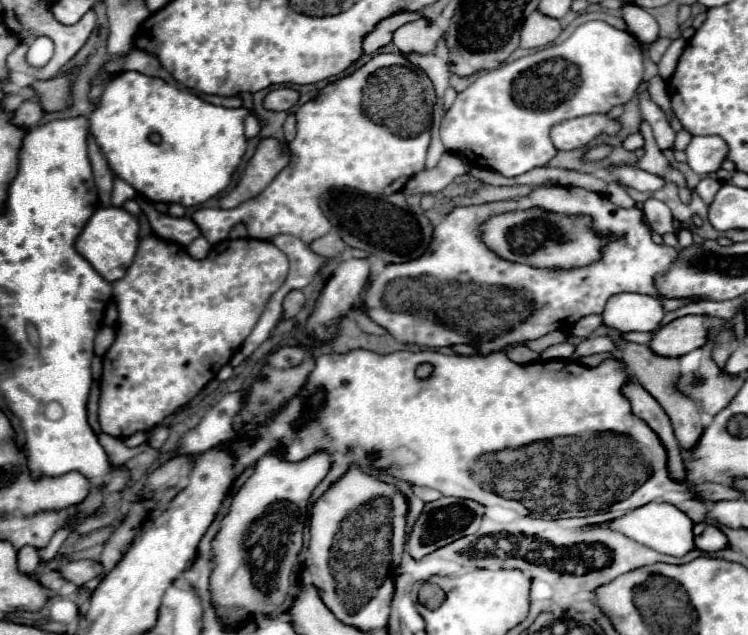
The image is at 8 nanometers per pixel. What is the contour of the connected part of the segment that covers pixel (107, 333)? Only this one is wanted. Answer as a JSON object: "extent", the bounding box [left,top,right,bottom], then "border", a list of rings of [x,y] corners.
{"extent":[95,326,115,356],"border":[[[103,326],[97,332],[97,338],[95,338],[95,354],[103,356],[107,352],[107,348],[113,344],[113,340],[115,340],[115,328],[113,326]]]}

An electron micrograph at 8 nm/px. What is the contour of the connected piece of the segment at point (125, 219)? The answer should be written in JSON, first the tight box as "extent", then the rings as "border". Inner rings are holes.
{"extent":[75,208,139,282],"border":[[[97,208],[89,218],[85,228],[75,240],[77,252],[107,280],[115,282],[125,276],[125,270],[131,266],[139,244],[139,224],[137,218],[125,212],[123,208]]]}

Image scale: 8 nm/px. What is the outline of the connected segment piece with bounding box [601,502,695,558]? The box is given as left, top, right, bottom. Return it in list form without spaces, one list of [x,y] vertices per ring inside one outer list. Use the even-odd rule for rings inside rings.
[[[649,502],[645,506],[629,510],[627,514],[623,514],[619,518],[613,518],[613,520],[601,524],[601,526],[617,530],[617,532],[629,536],[631,540],[635,540],[639,544],[645,544],[645,546],[649,546],[649,548],[653,548],[661,554],[669,554],[669,556],[675,556],[675,558],[681,558],[695,548],[691,518],[687,514],[683,514],[679,508],[675,508],[671,504],[663,504],[663,502]]]

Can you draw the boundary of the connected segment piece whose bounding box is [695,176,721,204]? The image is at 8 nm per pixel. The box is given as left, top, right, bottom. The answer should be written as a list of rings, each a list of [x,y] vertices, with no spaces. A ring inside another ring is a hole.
[[[707,176],[707,178],[703,178],[699,184],[697,184],[697,194],[707,202],[707,204],[711,204],[711,200],[715,198],[715,192],[721,188],[721,182],[719,180],[715,180],[715,178],[711,178],[711,176]]]

